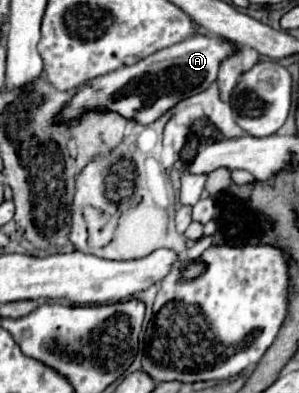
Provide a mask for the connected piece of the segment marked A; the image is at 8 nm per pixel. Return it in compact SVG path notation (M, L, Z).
M196 34L194 38L182 40L142 58L134 66L122 66L110 74L90 80L62 110L62 116L78 118L88 108L108 108L126 118L136 118L140 124L150 124L182 98L206 90L216 80L222 58L226 58L226 54L236 54L238 50L242 50L238 44L220 36Z

